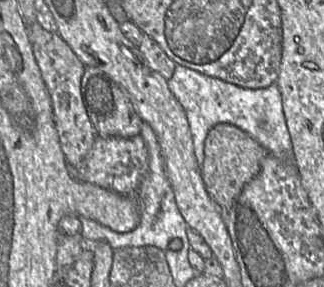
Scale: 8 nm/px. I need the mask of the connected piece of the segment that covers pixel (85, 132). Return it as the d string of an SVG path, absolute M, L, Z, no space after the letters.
M37 21L26 24L36 63L50 94L53 118L68 166L82 164L97 138L81 93L85 65L57 32L45 30Z

